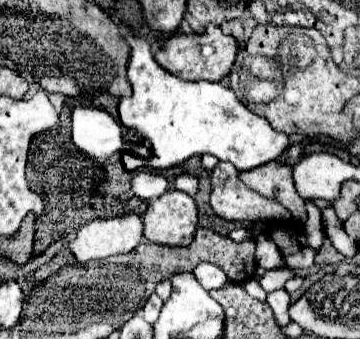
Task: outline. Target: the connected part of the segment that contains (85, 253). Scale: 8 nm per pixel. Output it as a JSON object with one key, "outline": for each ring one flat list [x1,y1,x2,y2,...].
{"outline":[[136,214,92,220,78,230,78,236,70,244,70,252,80,264,114,254,128,254,140,244,142,230,142,218]]}

